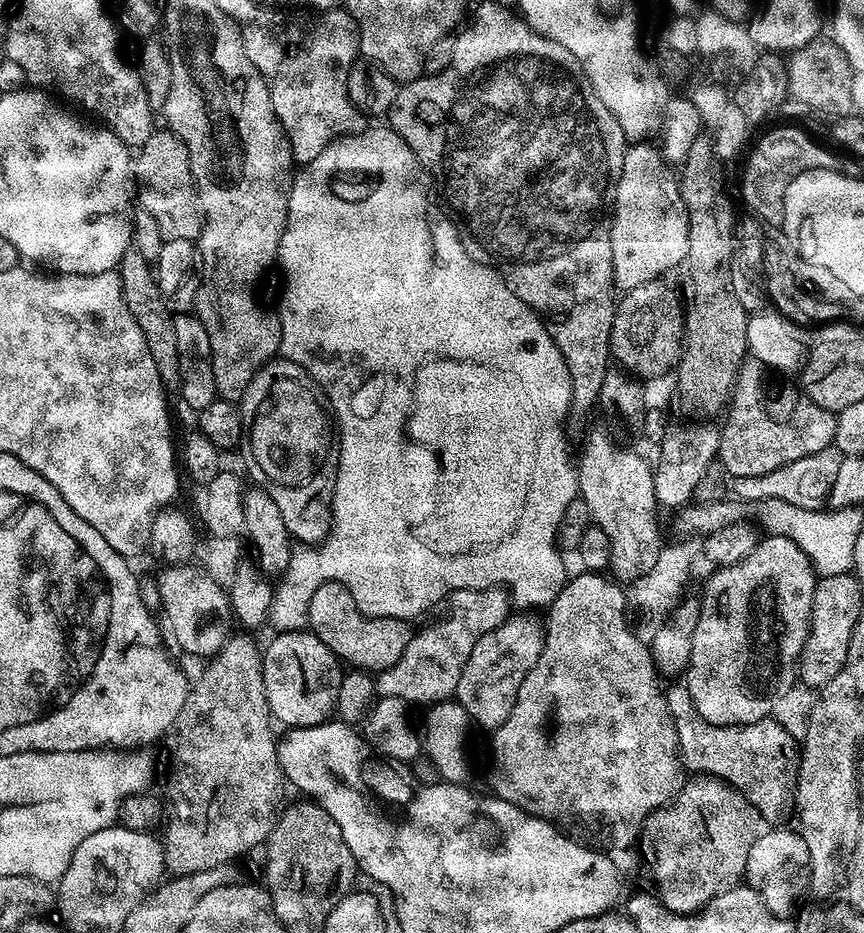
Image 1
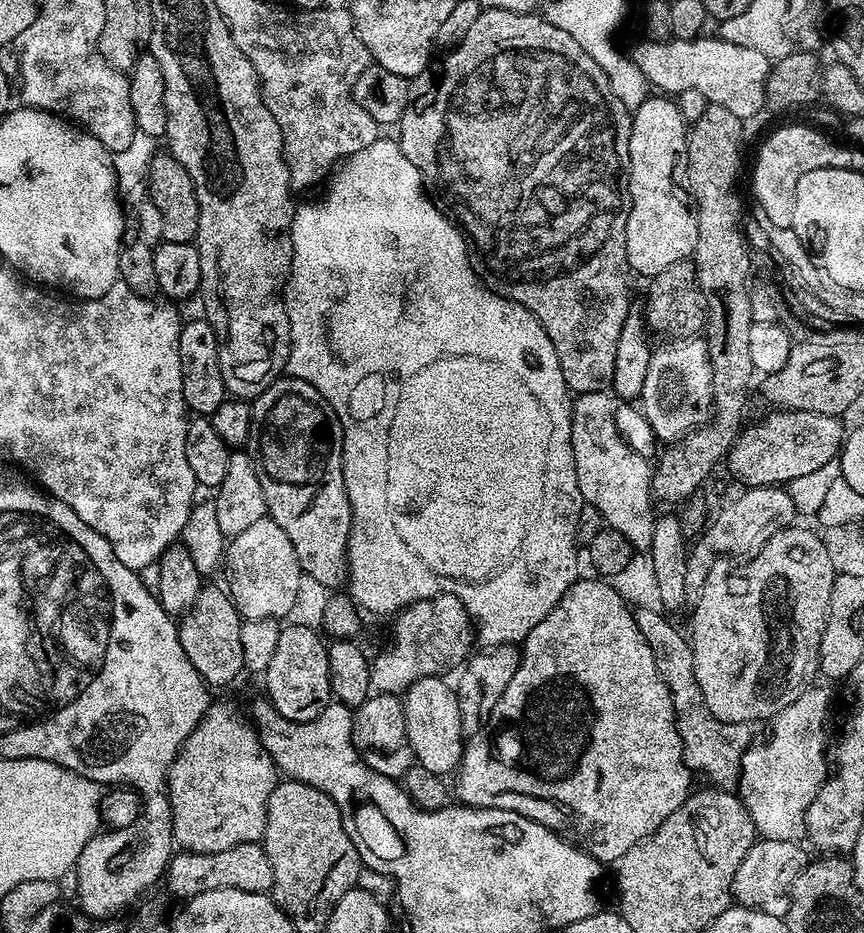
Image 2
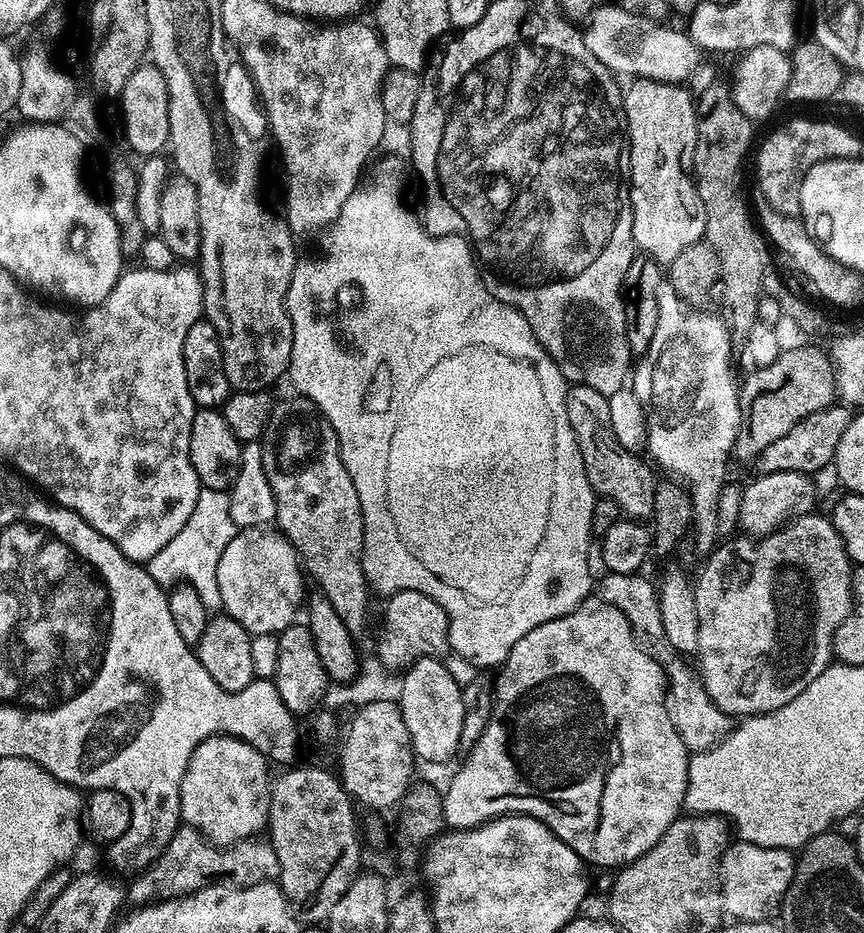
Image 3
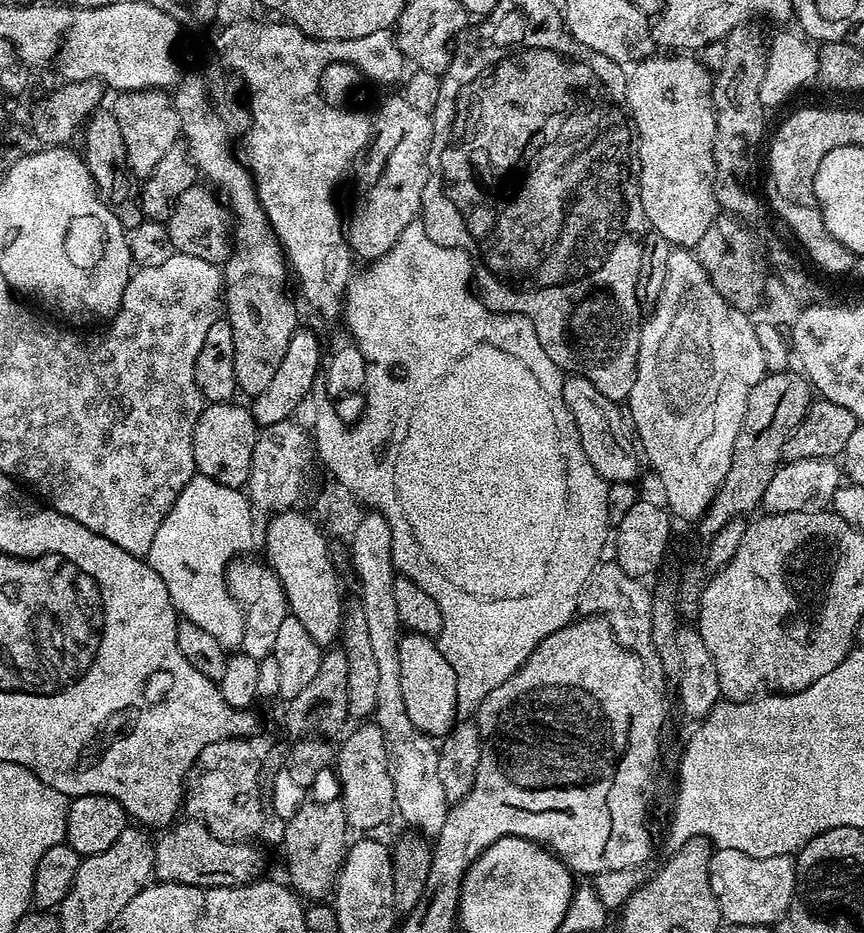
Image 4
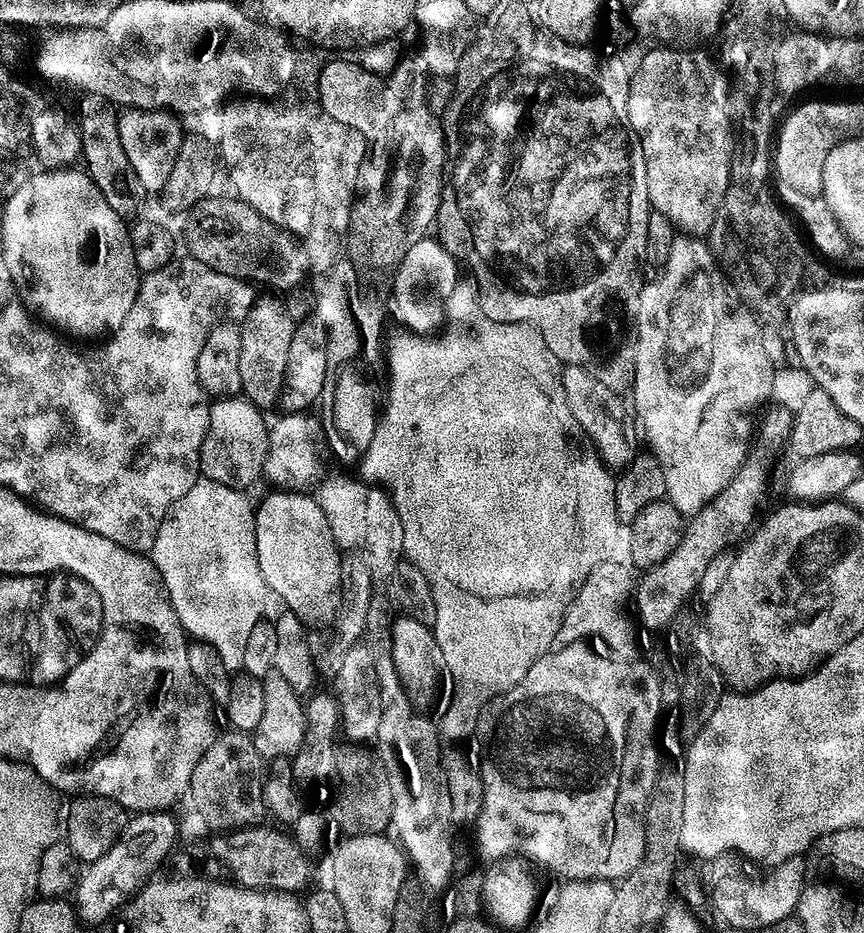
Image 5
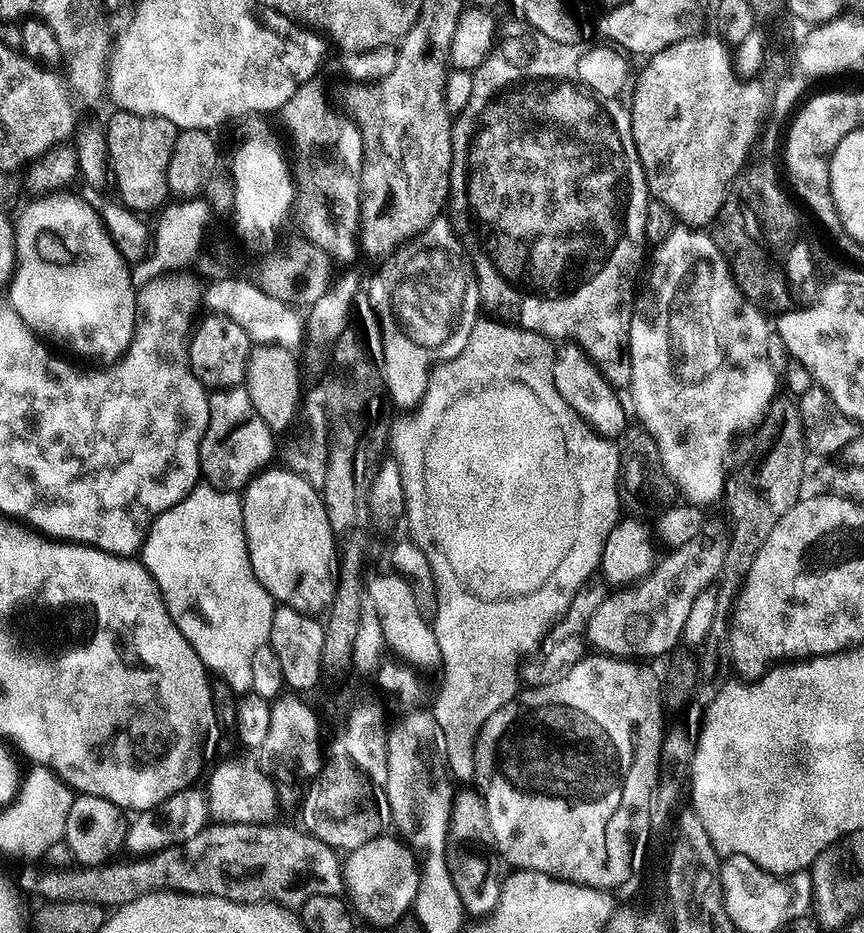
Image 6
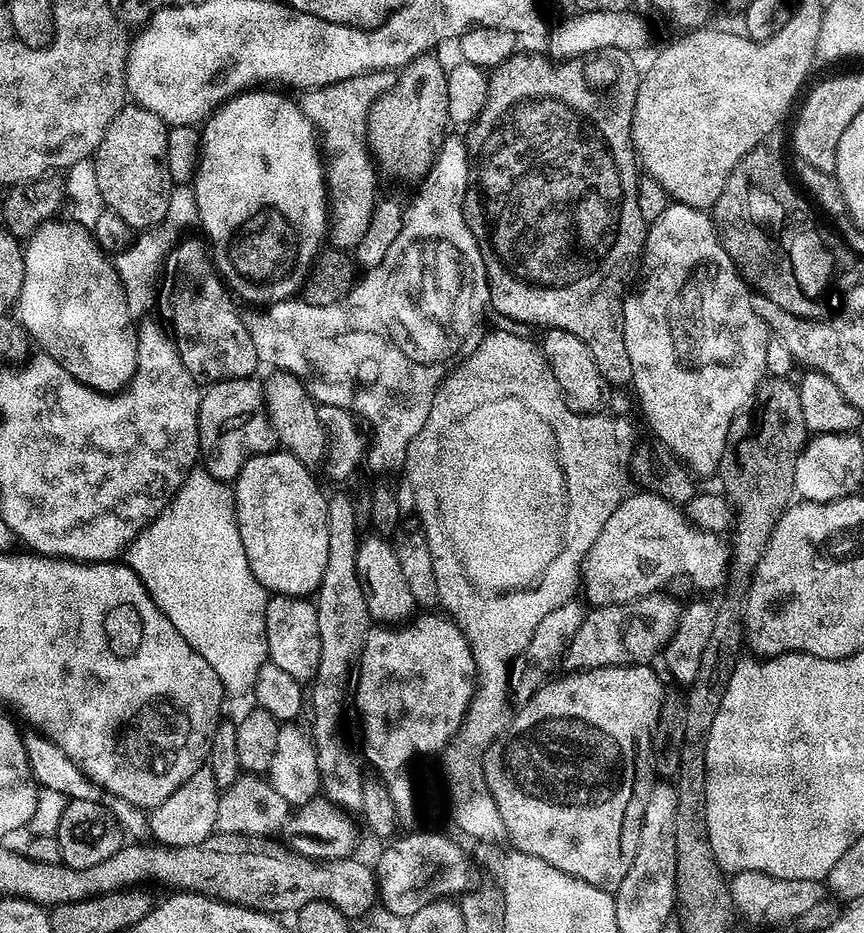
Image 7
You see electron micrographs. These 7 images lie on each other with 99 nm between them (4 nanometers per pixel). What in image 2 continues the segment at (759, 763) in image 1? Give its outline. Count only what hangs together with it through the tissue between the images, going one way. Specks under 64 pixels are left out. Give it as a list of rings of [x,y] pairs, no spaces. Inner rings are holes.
[[[637,607],[634,615],[642,638],[646,638],[656,659],[656,665],[660,667],[660,677],[666,682],[672,695],[678,734],[682,738],[684,747],[684,760],[693,773],[705,772],[716,783],[713,785],[724,790],[731,789],[740,778],[740,759],[744,757],[744,749],[753,743],[753,725],[724,724],[710,714],[710,710],[704,705],[704,699],[700,697],[698,678],[694,674],[694,654],[691,643],[686,639],[685,633],[683,636],[664,617],[667,615],[663,611],[655,607]]]

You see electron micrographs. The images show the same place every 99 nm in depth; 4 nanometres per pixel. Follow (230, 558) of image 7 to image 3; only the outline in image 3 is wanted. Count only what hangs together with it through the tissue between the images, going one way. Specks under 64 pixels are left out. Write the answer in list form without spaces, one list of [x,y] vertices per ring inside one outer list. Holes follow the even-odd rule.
[[[201,487],[198,502],[194,502],[194,514],[190,514],[186,526],[182,526],[182,530],[148,560],[148,572],[165,590],[177,587],[181,582],[189,584],[209,610],[219,609],[218,558],[222,558],[222,550],[230,546],[237,531],[236,523],[230,518],[228,492]]]

